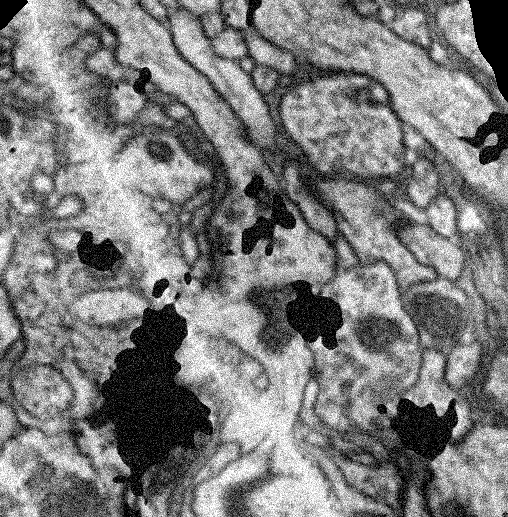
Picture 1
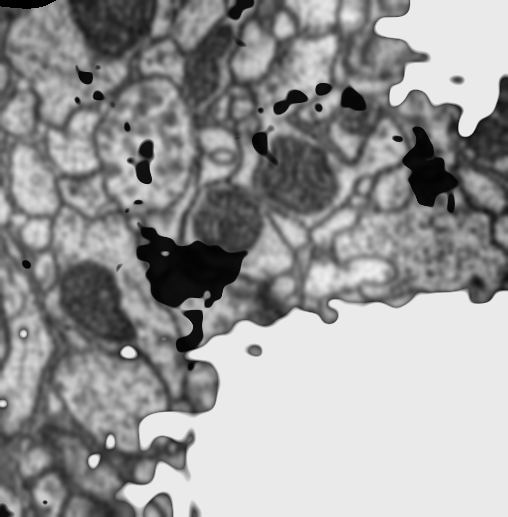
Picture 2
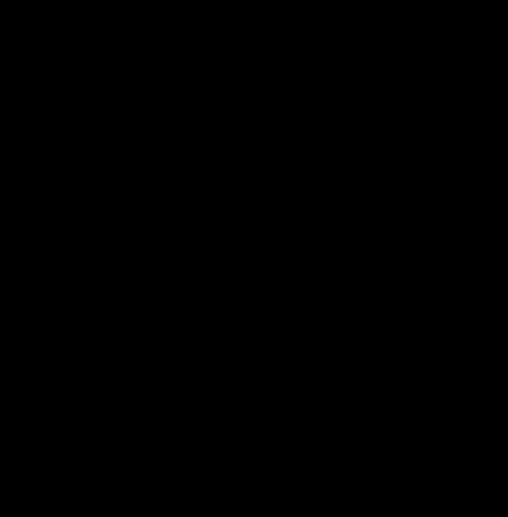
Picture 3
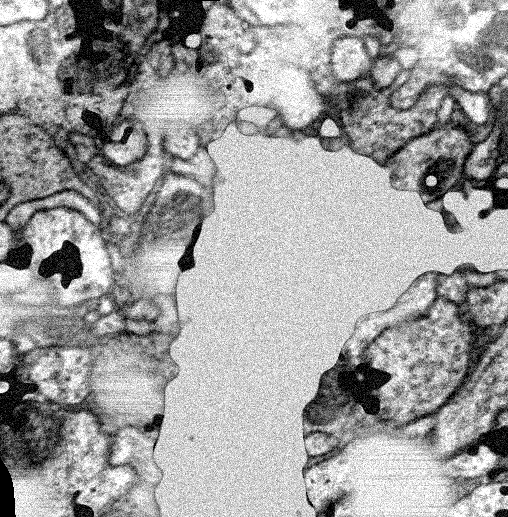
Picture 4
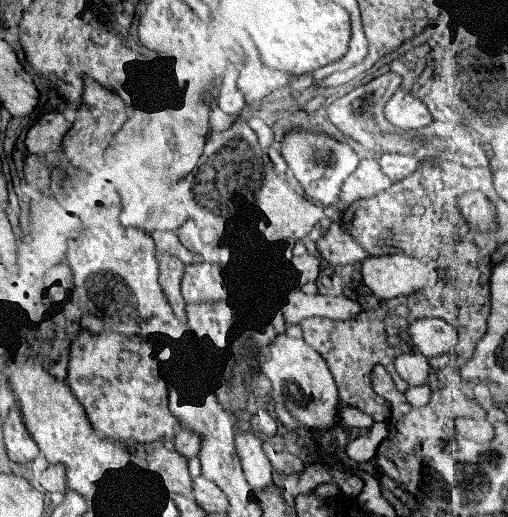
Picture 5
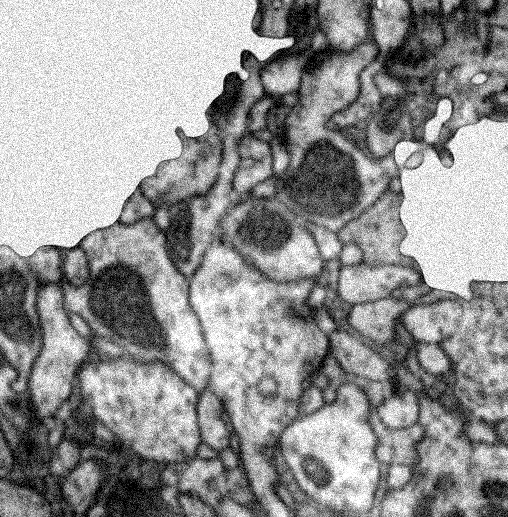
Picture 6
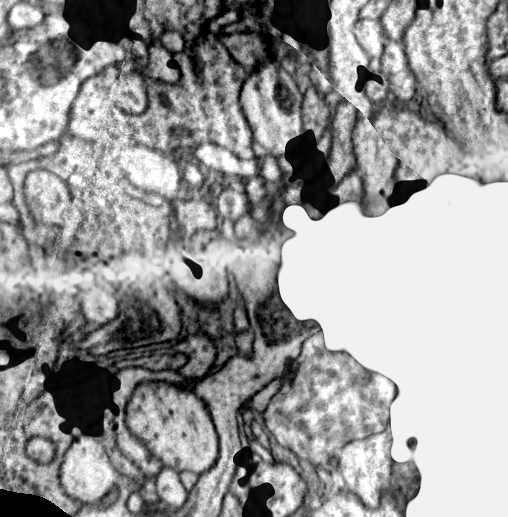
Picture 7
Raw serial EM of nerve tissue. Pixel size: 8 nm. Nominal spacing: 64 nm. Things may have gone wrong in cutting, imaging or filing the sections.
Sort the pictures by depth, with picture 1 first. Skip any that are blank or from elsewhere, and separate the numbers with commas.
1, 7, 5, 4, 2, 6

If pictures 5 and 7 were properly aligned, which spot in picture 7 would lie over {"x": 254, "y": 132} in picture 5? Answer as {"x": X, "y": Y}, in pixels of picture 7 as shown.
{"x": 253, "y": 344}

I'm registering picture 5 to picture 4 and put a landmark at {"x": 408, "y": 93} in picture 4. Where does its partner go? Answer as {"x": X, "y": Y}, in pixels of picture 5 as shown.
{"x": 384, "y": 384}

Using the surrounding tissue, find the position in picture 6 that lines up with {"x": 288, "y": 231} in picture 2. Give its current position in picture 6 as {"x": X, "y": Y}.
{"x": 319, "y": 238}

